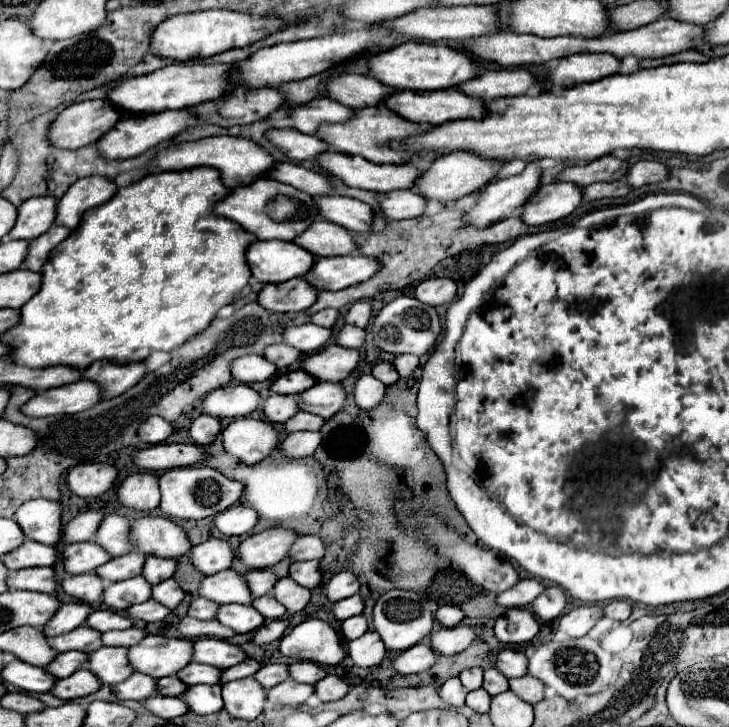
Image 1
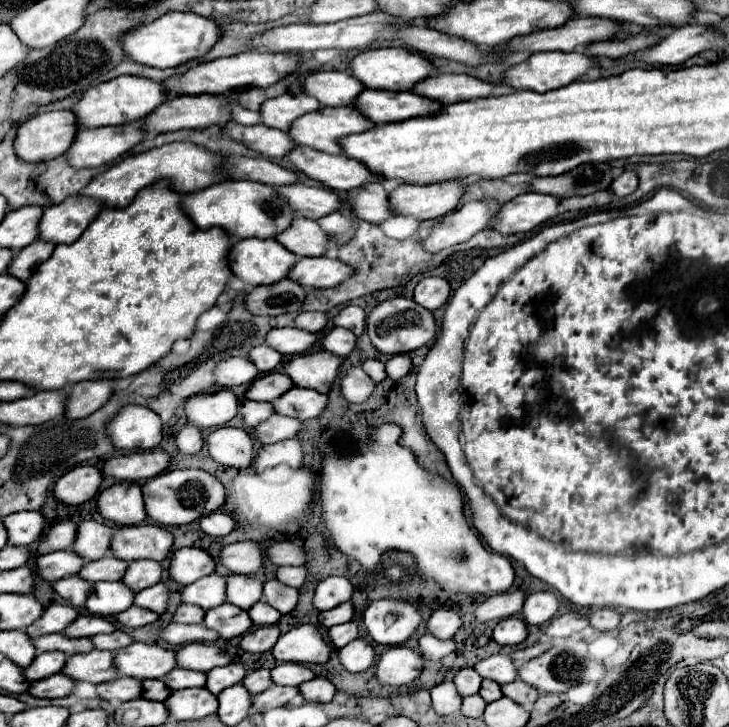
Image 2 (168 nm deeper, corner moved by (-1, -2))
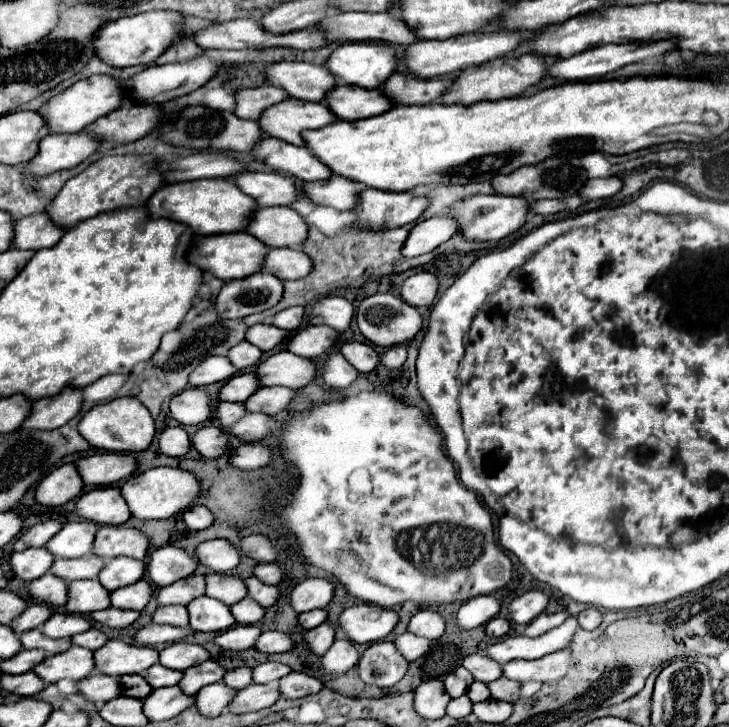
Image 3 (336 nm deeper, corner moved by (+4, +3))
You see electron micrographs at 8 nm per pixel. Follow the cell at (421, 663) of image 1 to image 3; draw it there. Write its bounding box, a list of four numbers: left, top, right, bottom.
[358,642,408,688]

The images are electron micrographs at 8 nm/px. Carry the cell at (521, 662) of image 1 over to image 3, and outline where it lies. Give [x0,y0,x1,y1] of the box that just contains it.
[462,654,502,684]

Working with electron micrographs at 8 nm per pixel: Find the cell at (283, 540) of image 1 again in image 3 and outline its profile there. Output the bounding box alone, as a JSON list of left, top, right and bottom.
[196,540,240,572]

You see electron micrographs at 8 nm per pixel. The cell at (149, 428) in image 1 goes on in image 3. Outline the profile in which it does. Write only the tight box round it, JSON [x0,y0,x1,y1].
[78,398,156,452]

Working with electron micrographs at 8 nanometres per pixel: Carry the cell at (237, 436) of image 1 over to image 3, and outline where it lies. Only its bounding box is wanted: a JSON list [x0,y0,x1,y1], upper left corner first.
[192,426,230,458]

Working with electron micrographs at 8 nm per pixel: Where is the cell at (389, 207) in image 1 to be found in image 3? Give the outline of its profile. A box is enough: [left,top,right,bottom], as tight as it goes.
[306,174,364,210]

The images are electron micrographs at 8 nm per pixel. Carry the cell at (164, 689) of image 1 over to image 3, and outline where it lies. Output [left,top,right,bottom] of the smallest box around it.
[120,676,152,700]

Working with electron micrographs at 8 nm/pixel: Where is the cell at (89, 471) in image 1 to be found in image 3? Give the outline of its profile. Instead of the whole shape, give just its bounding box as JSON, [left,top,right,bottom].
[36,464,84,506]

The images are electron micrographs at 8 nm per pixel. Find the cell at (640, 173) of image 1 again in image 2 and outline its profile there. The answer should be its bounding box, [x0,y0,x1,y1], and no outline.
[609,171,637,197]

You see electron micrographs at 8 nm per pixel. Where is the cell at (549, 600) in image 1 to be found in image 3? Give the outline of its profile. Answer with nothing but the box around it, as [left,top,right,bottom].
[510,590,548,624]

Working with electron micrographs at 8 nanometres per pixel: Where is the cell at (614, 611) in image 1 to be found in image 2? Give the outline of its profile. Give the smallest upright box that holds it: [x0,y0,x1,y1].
[589,609,621,631]

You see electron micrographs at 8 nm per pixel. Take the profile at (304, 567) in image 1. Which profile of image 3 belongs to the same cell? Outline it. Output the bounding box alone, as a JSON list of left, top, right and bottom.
[254,564,282,584]

